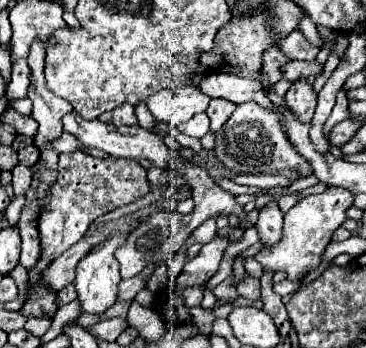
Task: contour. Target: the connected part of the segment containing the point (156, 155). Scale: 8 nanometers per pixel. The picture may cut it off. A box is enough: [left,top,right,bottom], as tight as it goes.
[63,110,173,168]

